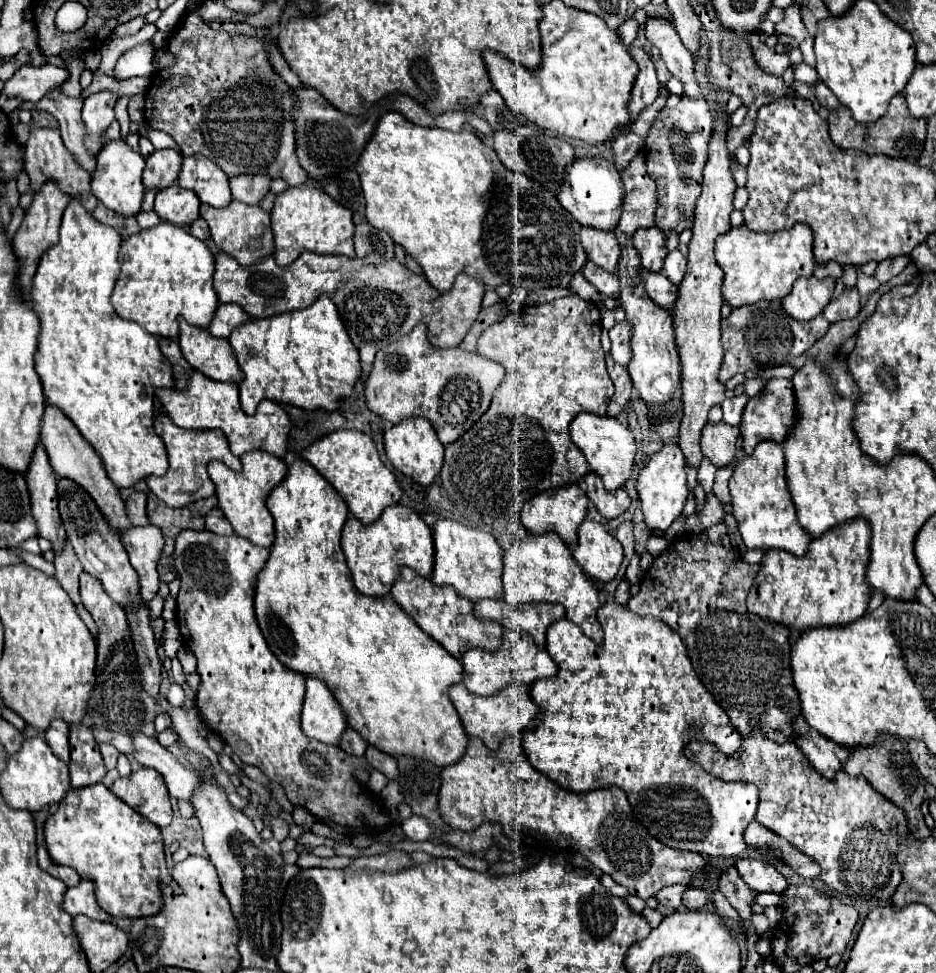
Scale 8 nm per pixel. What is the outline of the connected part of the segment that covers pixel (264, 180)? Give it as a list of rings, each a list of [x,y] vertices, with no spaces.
[[[236,176],[230,178],[232,198],[244,204],[260,204],[262,198],[270,192],[270,178],[268,176]]]

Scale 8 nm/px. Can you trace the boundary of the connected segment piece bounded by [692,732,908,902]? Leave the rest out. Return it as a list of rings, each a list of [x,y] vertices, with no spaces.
[[[754,732],[750,738],[744,738],[742,748],[738,754],[726,756],[714,750],[706,756],[692,756],[698,766],[702,766],[708,774],[722,778],[726,782],[750,782],[760,792],[760,804],[756,812],[756,820],[772,830],[774,834],[788,840],[792,846],[796,846],[802,854],[810,856],[820,868],[820,880],[834,890],[836,894],[846,896],[848,900],[870,900],[870,902],[886,902],[898,888],[898,882],[902,882],[900,866],[896,860],[898,846],[902,838],[908,836],[908,822],[904,816],[904,810],[882,798],[862,776],[850,776],[846,772],[838,772],[834,780],[828,780],[820,776],[802,750],[794,742],[778,744],[774,740],[768,740],[762,732]]]

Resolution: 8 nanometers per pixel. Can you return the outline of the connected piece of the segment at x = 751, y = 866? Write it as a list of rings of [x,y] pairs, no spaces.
[[[738,858],[736,870],[740,878],[754,890],[754,892],[784,892],[788,882],[786,878],[772,866],[756,858]]]

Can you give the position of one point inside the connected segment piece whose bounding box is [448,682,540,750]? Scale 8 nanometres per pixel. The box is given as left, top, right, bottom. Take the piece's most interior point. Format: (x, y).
(507, 713)

